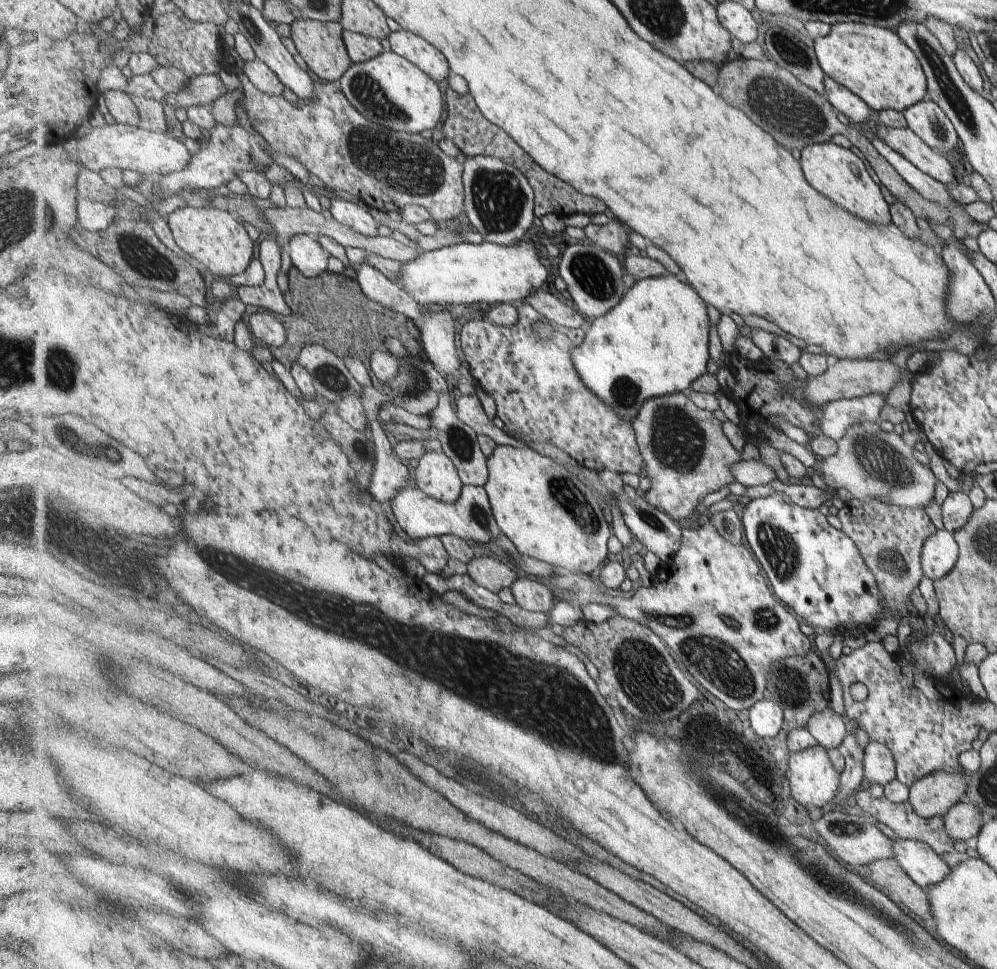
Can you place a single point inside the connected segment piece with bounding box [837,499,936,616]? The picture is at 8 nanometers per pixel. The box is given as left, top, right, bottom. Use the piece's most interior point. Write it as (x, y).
(890, 541)

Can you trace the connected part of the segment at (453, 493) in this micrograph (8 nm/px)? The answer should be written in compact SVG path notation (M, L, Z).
M425 452L413 475L414 485L426 495L428 502L457 503L462 496L465 485L446 453Z

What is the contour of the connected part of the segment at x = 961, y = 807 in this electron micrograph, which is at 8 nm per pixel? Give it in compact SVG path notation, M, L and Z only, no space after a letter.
M960 800L942 817L942 824L948 838L972 842L981 830L980 820L980 811L973 804Z

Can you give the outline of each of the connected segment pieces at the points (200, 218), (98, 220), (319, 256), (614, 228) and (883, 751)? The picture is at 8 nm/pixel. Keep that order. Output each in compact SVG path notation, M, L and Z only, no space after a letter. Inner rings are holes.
M187 204L172 212L167 220L178 246L187 255L202 263L209 276L228 279L241 275L254 260L255 244L251 242L245 226L239 224L229 211L213 206L193 207Z
M79 200L76 224L87 231L103 231L117 219L117 206Z
M296 235L288 246L292 265L305 277L318 277L328 271L328 258L325 247L309 235Z
M610 220L605 226L589 223L584 232L590 242L606 249L609 253L627 254L630 238L627 228L621 222Z
M871 741L865 752L864 776L869 784L878 784L883 787L895 779L892 755L883 744Z

